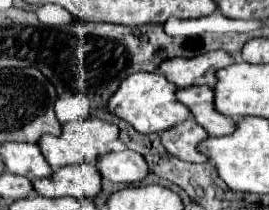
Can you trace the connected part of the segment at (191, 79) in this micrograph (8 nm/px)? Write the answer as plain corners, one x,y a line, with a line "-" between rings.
208,51
198,57
174,57
160,63
158,71
170,79
170,83
176,83
178,87
190,87
190,85
214,85
214,71
220,67
230,65
232,59
226,51

